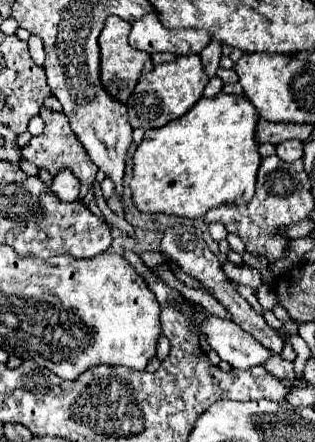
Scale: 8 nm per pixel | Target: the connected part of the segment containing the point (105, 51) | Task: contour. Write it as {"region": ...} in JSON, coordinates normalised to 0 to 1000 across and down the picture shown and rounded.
{"region":[[[343,38],[330,52],[330,66],[317,75],[311,102],[317,102],[317,179],[324,192],[337,197],[337,210],[375,224],[381,233],[400,233],[413,210],[425,206],[438,179],[451,165],[483,161],[483,138],[476,124],[457,115],[438,115],[406,102],[406,75],[413,75],[413,52],[400,52],[381,38]]]}

